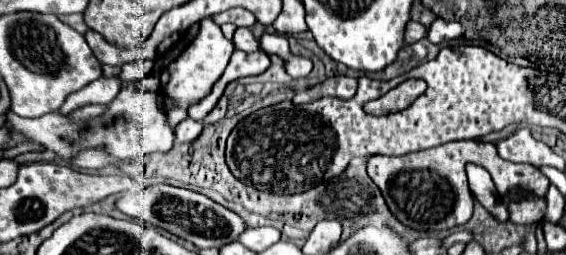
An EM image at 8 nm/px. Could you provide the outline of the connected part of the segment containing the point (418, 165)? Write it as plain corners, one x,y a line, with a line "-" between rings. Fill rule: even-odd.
449,141
447,145
407,153
401,157
375,155
367,163
367,173
381,189
391,213
403,225
417,231
447,231
465,225
471,219
473,197
469,197
467,187
467,163
479,163
481,167
485,167
491,173
495,187
499,187
501,195
507,193
507,189
519,185
539,197
545,197
545,191
549,187
549,179
541,175
533,165
499,159
495,145
483,141

